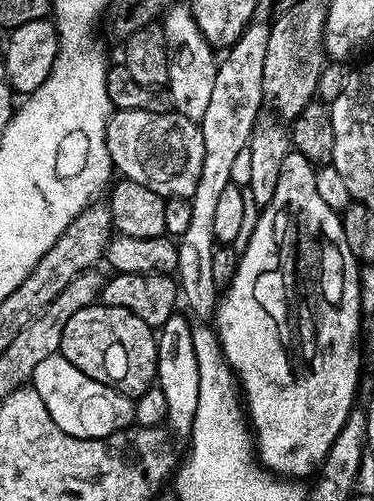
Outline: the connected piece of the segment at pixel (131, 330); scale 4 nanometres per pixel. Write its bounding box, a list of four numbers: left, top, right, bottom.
[59,305,158,397]

